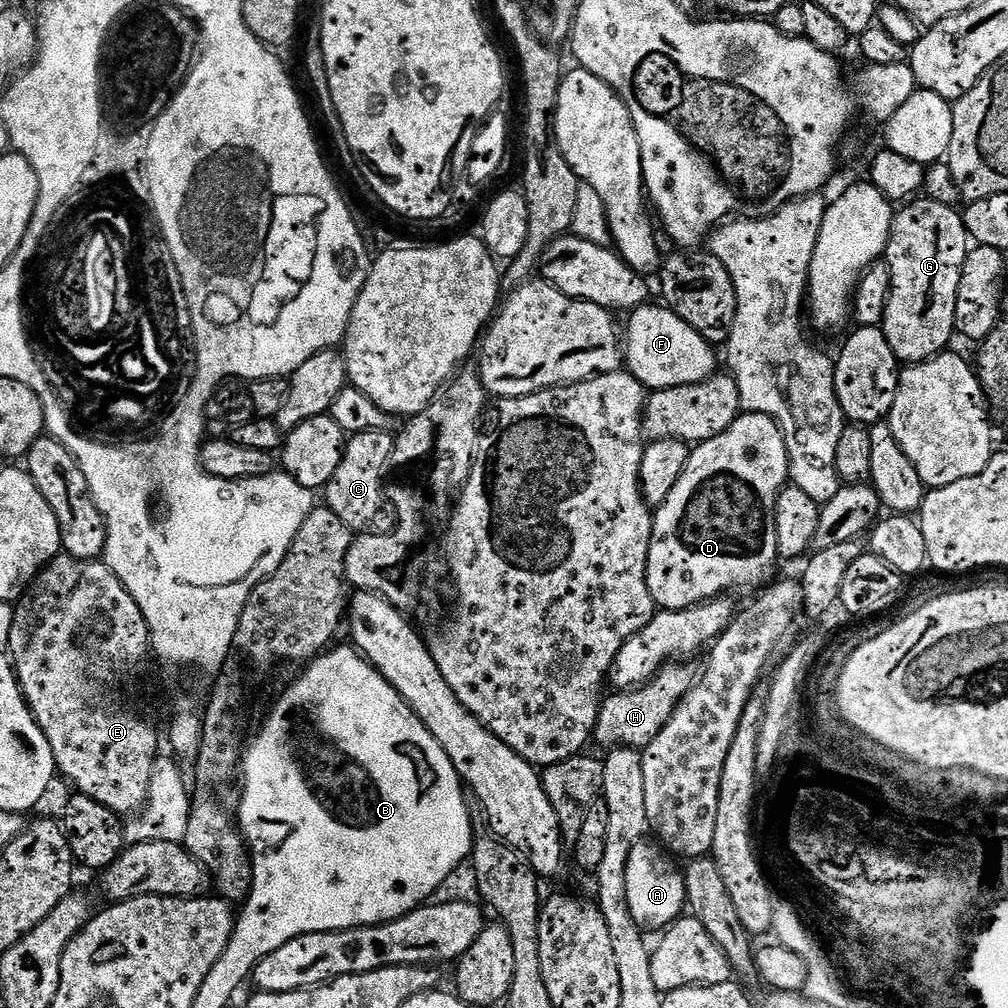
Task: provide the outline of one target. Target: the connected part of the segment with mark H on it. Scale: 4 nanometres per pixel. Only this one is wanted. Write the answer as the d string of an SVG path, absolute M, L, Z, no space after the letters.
M696 660L665 663L655 673L657 676L652 682L647 681L642 687L621 691L624 693L616 694L610 698L605 697L596 716L595 743L598 742L606 746L605 748L624 745L642 748L649 745L672 718L681 699L693 687L701 683L704 668L692 661Z

